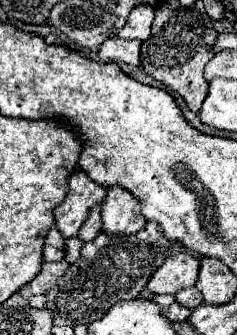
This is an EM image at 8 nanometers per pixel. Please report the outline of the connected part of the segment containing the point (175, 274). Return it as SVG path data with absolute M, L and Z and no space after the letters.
M189 253L169 255L165 263L153 273L147 289L151 293L167 293L175 295L181 289L193 287L197 283L199 273L199 259Z

